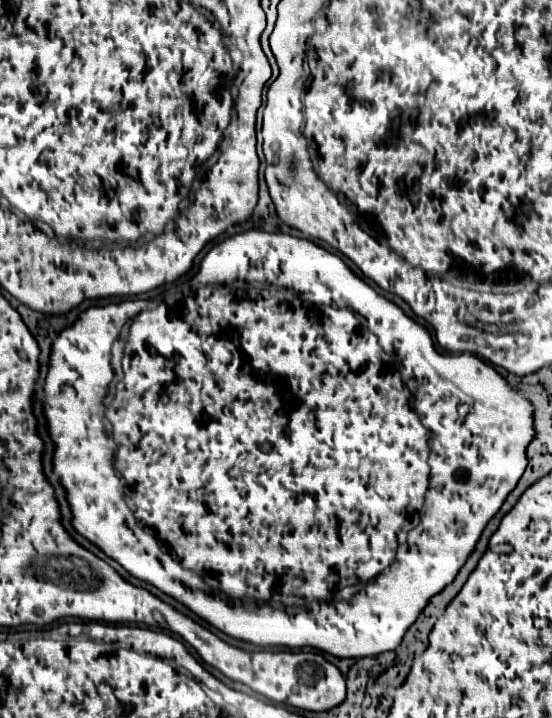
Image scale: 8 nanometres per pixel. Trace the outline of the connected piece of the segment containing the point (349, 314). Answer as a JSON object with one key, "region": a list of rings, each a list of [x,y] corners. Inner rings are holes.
{"region":[[[250,229],[250,231],[244,231],[244,233],[238,233],[238,235],[234,235],[234,237],[228,237],[228,239],[226,239],[226,241],[222,241],[222,243],[220,243],[220,245],[216,245],[216,247],[212,247],[212,249],[210,249],[210,251],[208,251],[208,253],[206,253],[206,257],[204,257],[204,259],[202,259],[202,263],[200,263],[200,271],[198,271],[198,273],[196,273],[196,277],[194,277],[194,281],[192,281],[192,293],[190,293],[190,295],[188,295],[188,297],[182,297],[182,299],[176,299],[176,301],[168,301],[168,303],[164,303],[164,305],[158,305],[158,307],[156,307],[156,309],[152,309],[152,307],[154,307],[154,303],[152,303],[152,301],[144,301],[144,299],[126,299],[126,300],[124,300],[124,301],[122,301],[122,302],[113,302],[113,303],[112,303],[112,305],[104,305],[104,307],[90,307],[90,309],[88,309],[88,311],[84,311],[84,313],[82,313],[82,315],[80,315],[80,319],[78,319],[78,321],[76,321],[76,323],[74,323],[74,325],[72,325],[72,327],[68,327],[68,329],[64,329],[64,331],[62,331],[62,333],[60,333],[60,335],[58,335],[58,337],[56,337],[56,341],[54,341],[54,345],[52,345],[52,355],[50,355],[50,369],[48,369],[48,375],[46,375],[46,383],[44,383],[44,403],[46,403],[46,407],[44,407],[44,413],[46,413],[46,419],[48,419],[48,431],[50,431],[50,435],[52,435],[52,439],[54,439],[54,443],[56,443],[56,453],[54,453],[54,469],[56,469],[56,473],[58,473],[58,475],[60,475],[60,481],[62,481],[62,485],[64,485],[64,487],[66,487],[66,491],[68,491],[68,503],[70,503],[70,507],[72,507],[72,515],[74,515],[74,521],[72,521],[72,525],[74,525],[74,529],[76,529],[76,531],[78,531],[78,533],[82,533],[82,535],[84,535],[84,537],[86,537],[86,539],[88,539],[88,541],[92,541],[92,543],[96,543],[96,545],[98,545],[98,547],[100,547],[100,549],[102,549],[102,551],[104,551],[104,553],[106,553],[106,555],[108,555],[108,557],[112,557],[112,559],[116,559],[116,561],[118,561],[118,563],[120,563],[120,565],[122,565],[122,567],[124,567],[124,569],[126,569],[126,571],[128,571],[128,573],[132,573],[132,575],[134,575],[134,577],[138,577],[138,579],[142,579],[142,581],[148,581],[148,583],[152,583],[152,585],[154,585],[154,587],[158,587],[158,589],[160,589],[160,591],[164,591],[164,593],[168,593],[168,595],[172,595],[172,597],[174,597],[174,599],[176,599],[176,601],[180,601],[180,603],[184,603],[184,605],[186,605],[186,607],[190,607],[190,609],[192,609],[192,611],[194,611],[194,613],[196,613],[196,615],[198,615],[198,617],[202,617],[202,619],[206,619],[206,621],[208,621],[208,623],[210,623],[210,625],[214,625],[214,627],[216,627],[216,629],[220,629],[220,631],[222,631],[222,633],[226,633],[226,635],[230,635],[230,637],[234,637],[234,639],[242,639],[242,641],[248,641],[248,643],[254,643],[254,645],[262,645],[262,647],[276,647],[276,645],[282,645],[282,647],[300,647],[300,645],[302,645],[302,647],[320,647],[320,649],[322,649],[322,651],[324,651],[324,653],[330,653],[330,655],[334,655],[334,657],[354,657],[354,659],[360,659],[360,657],[366,657],[366,656],[374,656],[374,655],[378,655],[378,654],[380,654],[380,653],[383,653],[383,652],[385,652],[385,651],[388,651],[388,650],[395,650],[395,649],[396,649],[396,647],[398,647],[398,645],[399,645],[399,644],[400,644],[400,642],[401,642],[401,641],[402,641],[402,637],[404,637],[404,633],[406,633],[406,629],[408,629],[408,627],[410,627],[410,625],[412,625],[412,623],[414,623],[414,621],[416,621],[416,617],[418,617],[418,615],[420,615],[420,611],[422,611],[422,609],[424,609],[424,607],[426,607],[426,603],[428,603],[428,599],[430,599],[430,597],[432,597],[432,595],[436,595],[436,593],[440,593],[440,591],[442,591],[442,589],[444,589],[444,587],[446,587],[446,585],[448,585],[448,583],[450,583],[450,581],[452,581],[452,579],[454,579],[454,577],[456,577],[456,573],[458,573],[458,569],[460,569],[460,567],[462,567],[462,565],[464,565],[464,561],[466,561],[466,559],[468,559],[468,555],[470,555],[470,553],[472,553],[472,551],[474,551],[474,547],[476,547],[476,541],[478,541],[478,539],[480,539],[480,533],[482,533],[482,531],[484,531],[484,527],[486,527],[486,523],[488,523],[488,521],[490,521],[490,519],[492,519],[492,517],[494,517],[494,515],[496,515],[496,511],[498,511],[498,509],[500,509],[500,507],[502,507],[502,503],[504,503],[504,499],[506,499],[506,497],[508,497],[508,493],[510,493],[510,491],[512,491],[512,489],[514,489],[514,487],[516,487],[516,483],[518,483],[518,479],[520,479],[520,477],[522,477],[522,473],[524,473],[524,469],[526,469],[526,457],[524,457],[524,453],[526,453],[526,447],[528,447],[528,441],[532,441],[532,405],[530,405],[530,403],[528,403],[528,401],[526,401],[526,399],[524,399],[524,397],[520,397],[520,393],[516,393],[516,391],[514,391],[514,389],[512,389],[512,387],[510,387],[510,385],[508,385],[508,383],[506,383],[506,381],[504,381],[504,377],[500,377],[500,375],[498,375],[498,373],[496,373],[496,371],[494,371],[494,369],[492,369],[492,367],[490,367],[490,365],[486,365],[486,363],[484,363],[484,361],[482,361],[482,359],[478,359],[478,357],[474,357],[474,355],[442,355],[442,353],[438,353],[438,351],[436,351],[436,349],[434,349],[434,345],[432,345],[432,337],[430,337],[430,331],[428,331],[428,329],[426,329],[426,327],[424,327],[424,325],[420,325],[420,323],[416,323],[416,321],[414,321],[414,319],[410,319],[410,317],[408,317],[408,315],[406,315],[406,313],[402,313],[402,309],[400,309],[400,307],[398,307],[398,305],[394,305],[394,303],[390,303],[390,301],[388,301],[388,299],[384,299],[384,297],[382,297],[382,295],[378,295],[378,293],[376,293],[376,291],[374,291],[374,289],[372,289],[372,287],[370,287],[370,285],[368,285],[368,283],[364,283],[364,281],[362,281],[362,279],[358,279],[358,277],[356,277],[356,275],[354,275],[354,273],[352,273],[352,271],[350,271],[350,269],[348,269],[348,267],[346,267],[346,263],[344,263],[344,261],[342,261],[342,259],[340,259],[340,257],[338,257],[338,255],[334,255],[334,253],[330,253],[330,251],[326,251],[326,249],[324,249],[324,247],[320,247],[320,245],[316,245],[316,243],[312,243],[312,241],[308,241],[308,239],[298,239],[298,237],[292,237],[292,235],[284,235],[284,233],[266,233],[266,231],[256,231],[256,229]],[[356,313],[358,313],[358,315],[362,315],[362,317],[364,317],[364,319],[366,319],[366,323],[368,323],[368,327],[370,327],[370,329],[368,329],[368,331],[370,331],[370,333],[364,333],[364,331],[362,331],[362,329],[360,329],[360,323],[358,323],[358,319],[356,319]],[[132,315],[138,315],[138,317],[136,317],[136,319],[134,319],[134,323],[132,323],[132,327],[130,327],[130,341],[128,341],[128,345],[126,345],[126,353],[124,353],[124,359],[122,359],[122,369],[124,369],[124,379],[122,379],[122,381],[120,381],[120,383],[118,383],[118,387],[116,387],[116,397],[114,397],[114,401],[112,401],[112,405],[110,405],[110,407],[108,407],[108,421],[110,421],[110,423],[112,423],[112,439],[114,439],[114,441],[116,441],[116,443],[114,443],[114,441],[112,441],[112,439],[110,439],[110,437],[108,437],[108,433],[106,433],[106,427],[104,427],[104,411],[106,411],[106,403],[104,403],[104,393],[108,393],[108,391],[110,391],[110,385],[112,385],[112,383],[116,383],[116,371],[114,371],[114,369],[112,369],[112,363],[110,363],[110,357],[112,357],[112,343],[114,343],[114,339],[116,339],[116,335],[120,335],[120,331],[122,331],[122,327],[124,327],[124,325],[126,325],[126,323],[128,323],[128,319],[130,319],[130,317],[132,317]],[[378,341],[379,341],[379,344],[380,344],[380,345],[381,345],[381,346],[382,346],[382,348],[383,348],[383,349],[384,349],[384,351],[388,351],[388,350],[390,350],[390,351],[393,351],[393,352],[394,352],[394,353],[395,353],[395,357],[396,357],[396,359],[398,359],[398,361],[400,361],[400,363],[402,363],[402,365],[404,365],[404,368],[400,368],[400,373],[398,373],[398,371],[396,371],[396,367],[394,367],[394,359],[390,359],[390,355],[386,355],[386,353],[384,353],[384,351],[382,351],[382,349],[380,349],[380,345],[378,345]],[[116,469],[118,469],[118,473],[120,473],[120,475],[122,475],[122,477],[124,477],[124,479],[126,479],[126,485],[128,485],[128,489],[130,489],[130,491],[132,491],[132,497],[130,497],[130,501],[132,501],[132,503],[130,503],[130,508],[129,508],[129,507],[128,507],[128,505],[127,505],[127,503],[126,503],[126,494],[125,494],[125,492],[127,492],[127,489],[126,489],[126,488],[125,488],[125,487],[124,487],[124,485],[116,485]],[[130,509],[132,509],[132,511],[134,511],[134,515],[136,515],[136,517],[138,517],[138,519],[146,519],[146,523],[148,523],[148,525],[150,525],[150,527],[152,527],[152,529],[154,529],[154,533],[156,533],[156,537],[158,537],[158,541],[160,541],[160,543],[162,543],[162,545],[166,545],[166,549],[168,549],[168,551],[170,551],[170,553],[172,553],[172,555],[174,555],[174,557],[176,557],[176,559],[180,559],[180,561],[182,561],[182,563],[184,563],[184,565],[186,565],[186,567],[190,567],[190,569],[196,569],[196,571],[200,571],[200,573],[208,573],[208,575],[210,575],[210,577],[208,577],[208,579],[206,579],[206,583],[208,583],[208,585],[210,585],[210,589],[212,589],[212,591],[216,591],[216,593],[212,593],[212,591],[198,591],[198,589],[190,589],[190,587],[186,587],[186,585],[184,585],[184,583],[182,583],[182,581],[178,581],[178,579],[176,579],[176,577],[172,577],[172,575],[168,575],[168,577],[164,577],[164,579],[162,579],[162,577],[160,577],[160,561],[158,561],[158,559],[156,559],[156,557],[154,557],[154,555],[150,555],[150,553],[148,553],[148,551],[146,551],[146,549],[142,549],[142,547],[140,547],[140,543],[138,543],[138,539],[136,539],[136,535],[134,535],[134,533],[132,533],[132,529],[130,529],[130,527],[128,527],[128,523],[126,523],[126,519],[124,519],[124,517],[125,517],[125,516],[126,516],[126,515],[127,515],[127,514],[128,514],[128,512],[129,512],[129,511],[131,511],[131,510],[130,510]],[[342,577],[348,577],[348,579],[350,579],[350,583],[354,583],[354,579],[358,579],[358,581],[360,581],[360,583],[364,583],[364,587],[362,587],[362,589],[360,589],[360,593],[356,593],[356,595],[352,595],[352,599],[350,599],[350,601],[344,601],[344,599],[334,599],[334,593],[336,593],[336,589],[340,589],[340,587],[344,587],[344,585],[346,585],[346,583],[348,583],[348,581],[346,581],[346,579],[342,579]],[[298,599],[300,599],[300,601],[302,601],[302,609],[300,609],[300,611],[298,611],[298,613],[288,613],[288,611],[286,611],[286,607],[290,607],[290,605],[292,605],[292,603],[298,603]]]}

